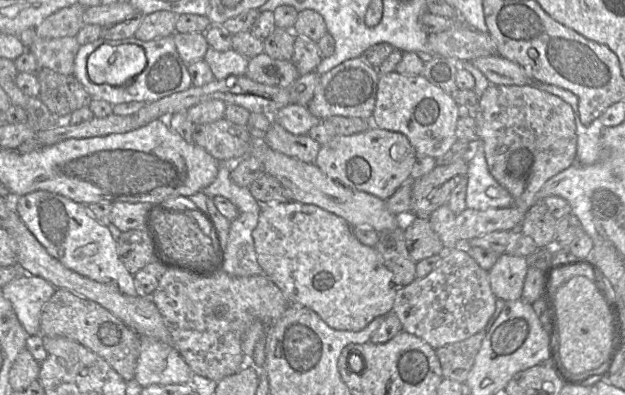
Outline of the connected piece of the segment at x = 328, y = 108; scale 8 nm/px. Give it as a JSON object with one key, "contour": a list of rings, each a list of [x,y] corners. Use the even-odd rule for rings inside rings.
{"contour":[[[356,57],[344,61],[320,76],[316,92],[306,106],[314,116],[322,120],[333,116],[371,119],[380,77],[376,67],[370,65],[363,57]]]}

